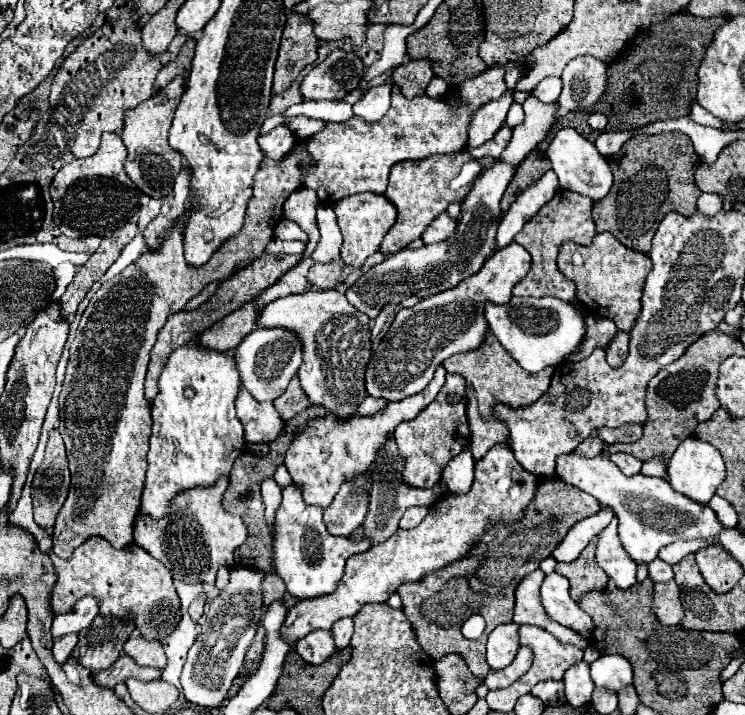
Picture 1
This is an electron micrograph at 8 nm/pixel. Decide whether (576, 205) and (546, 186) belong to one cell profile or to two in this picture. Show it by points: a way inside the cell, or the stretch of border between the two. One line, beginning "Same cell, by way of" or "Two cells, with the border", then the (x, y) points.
Two cells, with the border (528, 222), (529, 219), (532, 219), (539, 212), (540, 208), (544, 207), (545, 203), (552, 200), (554, 194), (560, 188)

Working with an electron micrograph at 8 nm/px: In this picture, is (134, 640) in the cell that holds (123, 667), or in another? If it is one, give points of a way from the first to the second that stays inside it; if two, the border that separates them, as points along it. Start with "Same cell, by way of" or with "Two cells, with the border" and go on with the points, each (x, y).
Two cells, with the border (123, 653), (126, 654), (126, 656), (132, 657), (132, 660), (135, 660), (136, 664), (139, 664), (141, 667), (147, 669), (162, 669)

